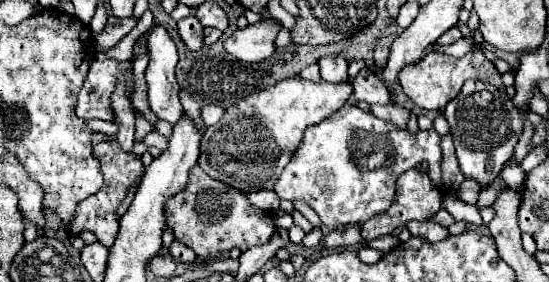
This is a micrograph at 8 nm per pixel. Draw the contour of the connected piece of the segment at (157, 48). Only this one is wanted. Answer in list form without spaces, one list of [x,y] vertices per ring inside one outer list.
[[[154,23],[152,31],[148,33],[148,55],[150,63],[146,69],[146,81],[150,87],[150,109],[156,113],[156,117],[176,123],[176,119],[182,115],[182,105],[178,99],[180,87],[174,75],[178,51],[162,25]]]

